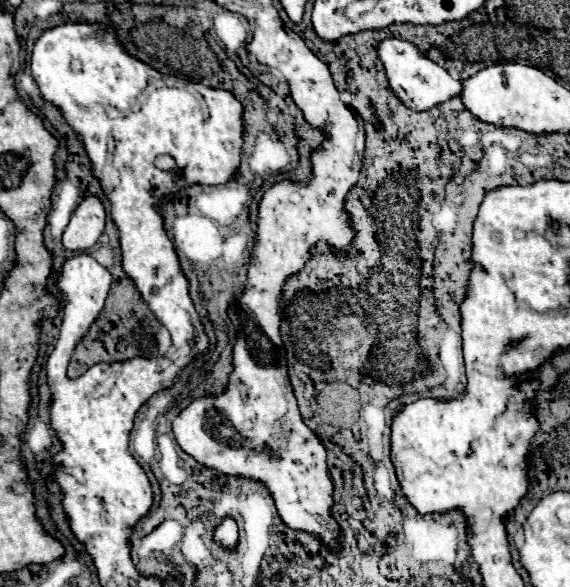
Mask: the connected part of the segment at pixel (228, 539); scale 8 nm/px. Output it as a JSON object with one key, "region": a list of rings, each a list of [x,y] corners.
{"region":[[[224,518],[222,524],[216,528],[214,540],[220,542],[222,546],[226,546],[226,548],[234,548],[236,542],[238,542],[238,526],[236,526],[236,522],[232,518]]]}

